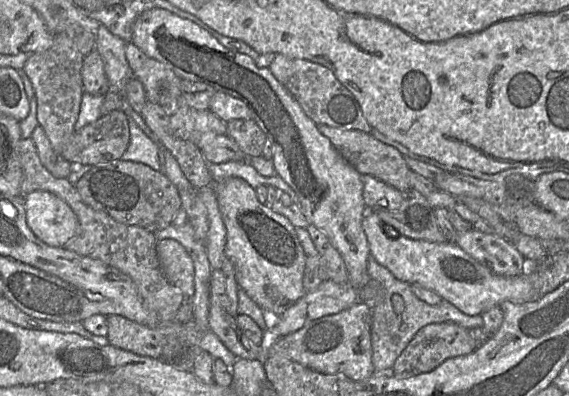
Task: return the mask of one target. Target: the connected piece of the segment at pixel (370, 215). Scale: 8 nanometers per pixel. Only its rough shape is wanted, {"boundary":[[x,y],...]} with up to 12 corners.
{"boundary":[[367,209],[370,256],[465,314],[537,298],[457,244],[408,238]]}

